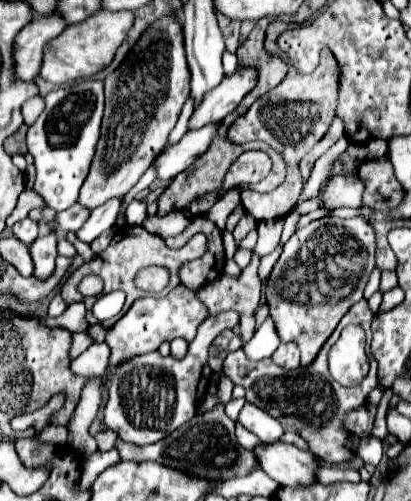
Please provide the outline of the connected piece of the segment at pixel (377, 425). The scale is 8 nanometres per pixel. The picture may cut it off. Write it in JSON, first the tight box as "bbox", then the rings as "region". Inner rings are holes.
{"bbox":[371,389,392,441],"region":[[[386,389],[385,391],[383,391],[381,401],[377,406],[377,414],[371,435],[379,438],[379,440],[381,441],[383,441],[385,436],[389,433],[386,423],[386,413],[392,397],[392,390]]]}

